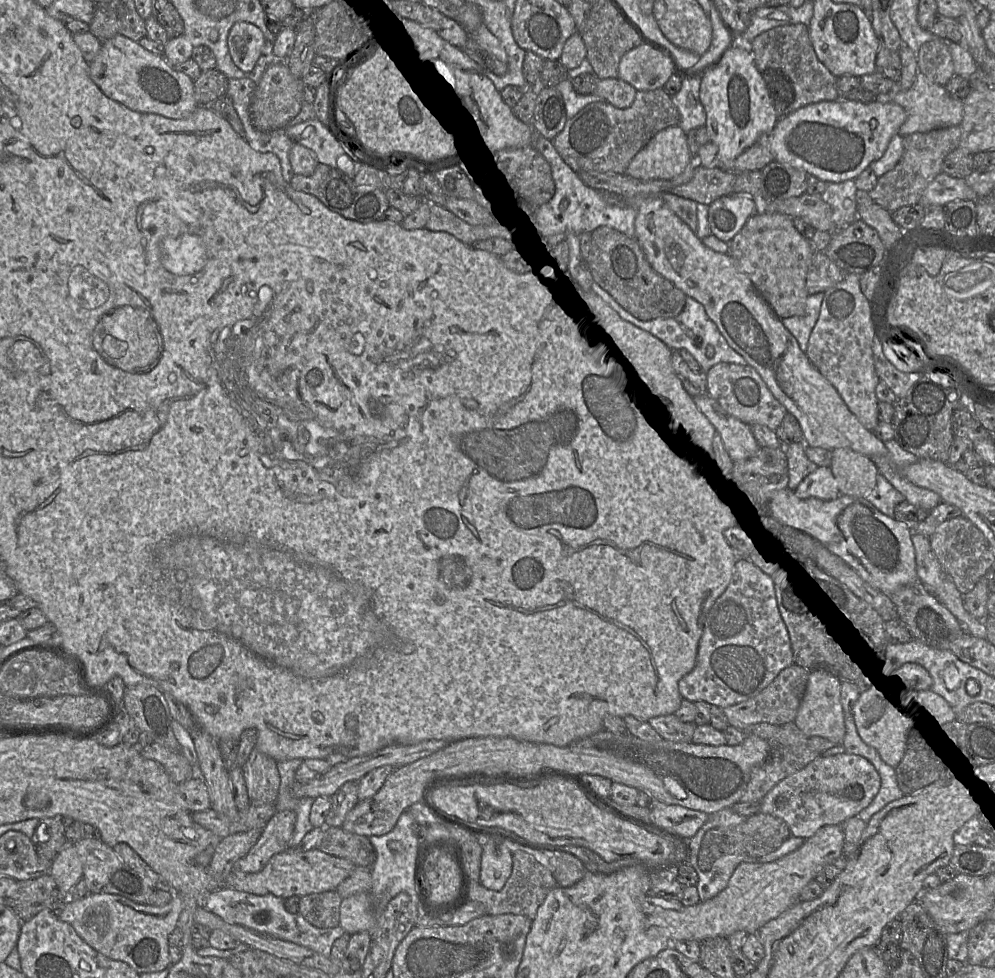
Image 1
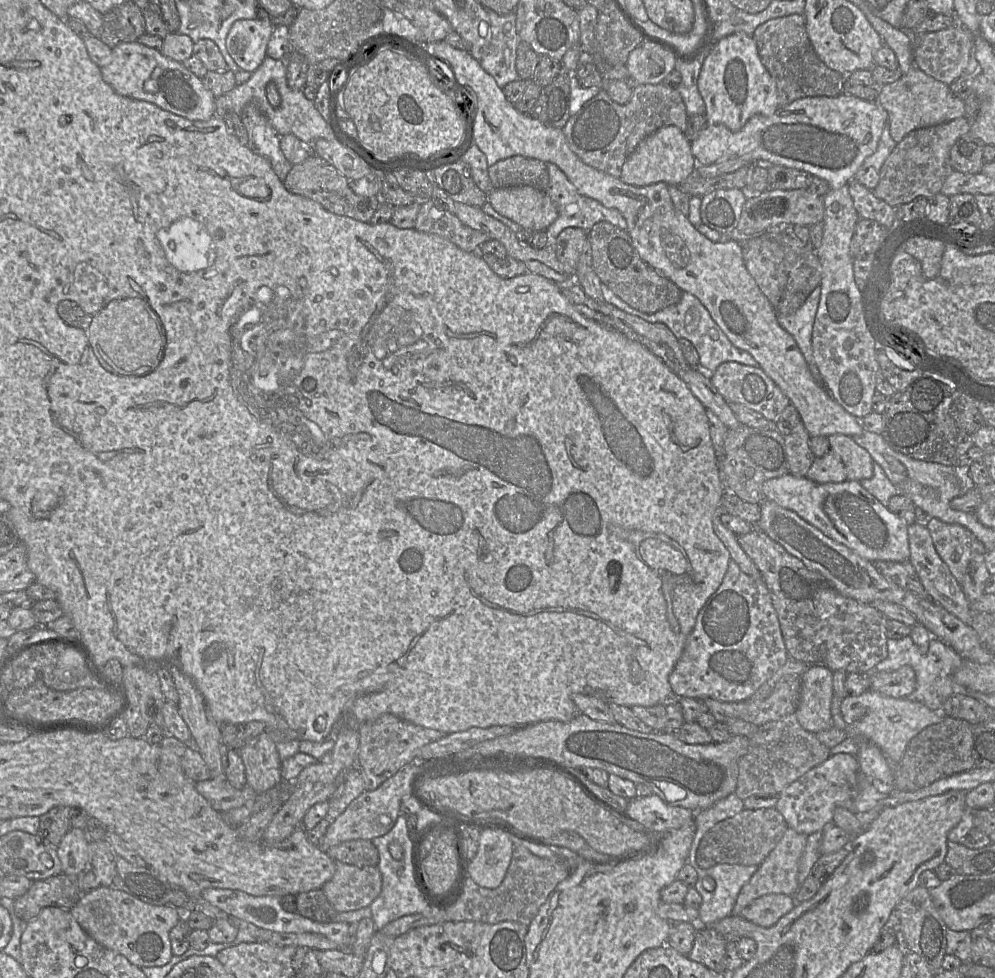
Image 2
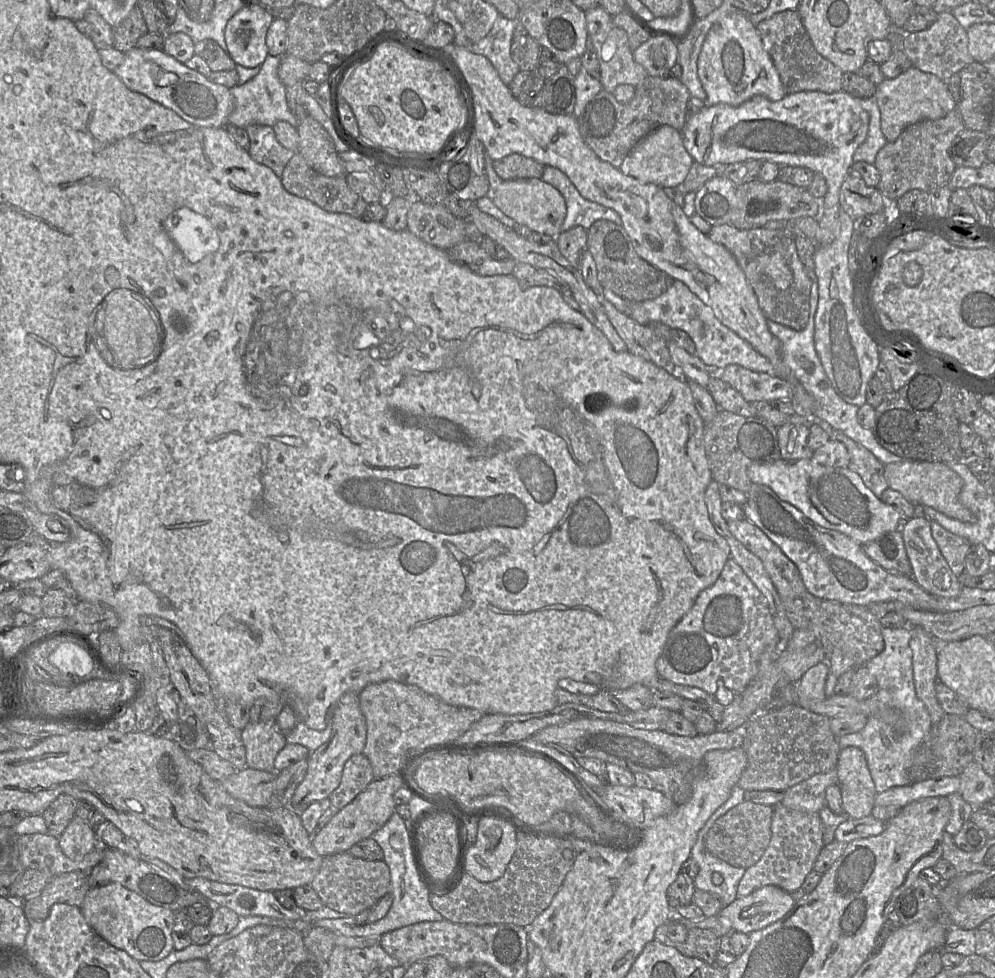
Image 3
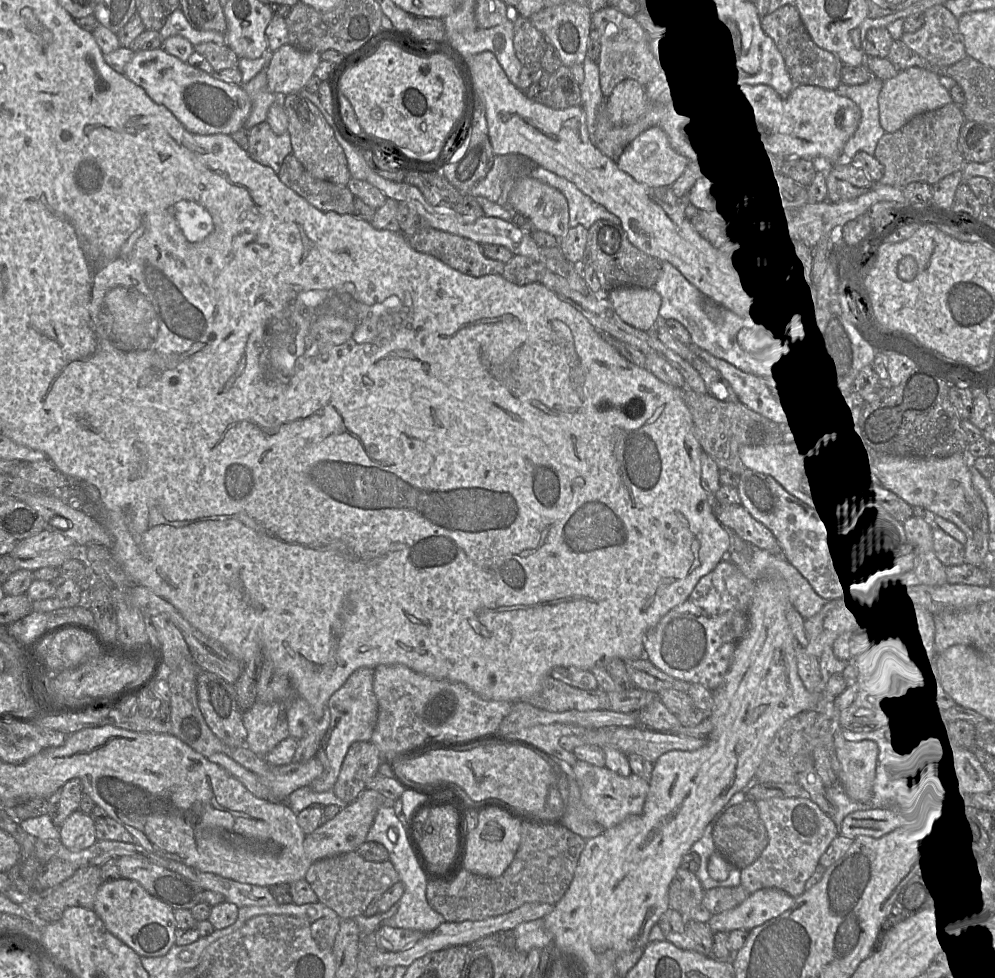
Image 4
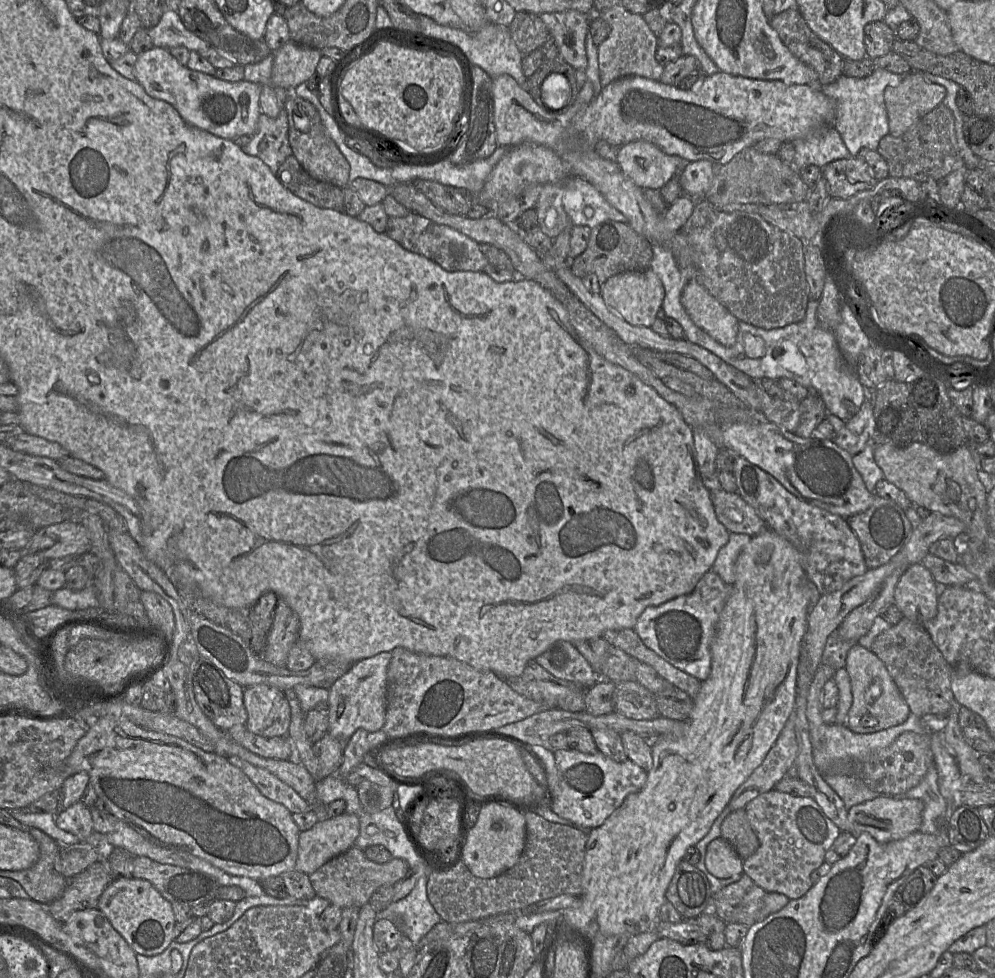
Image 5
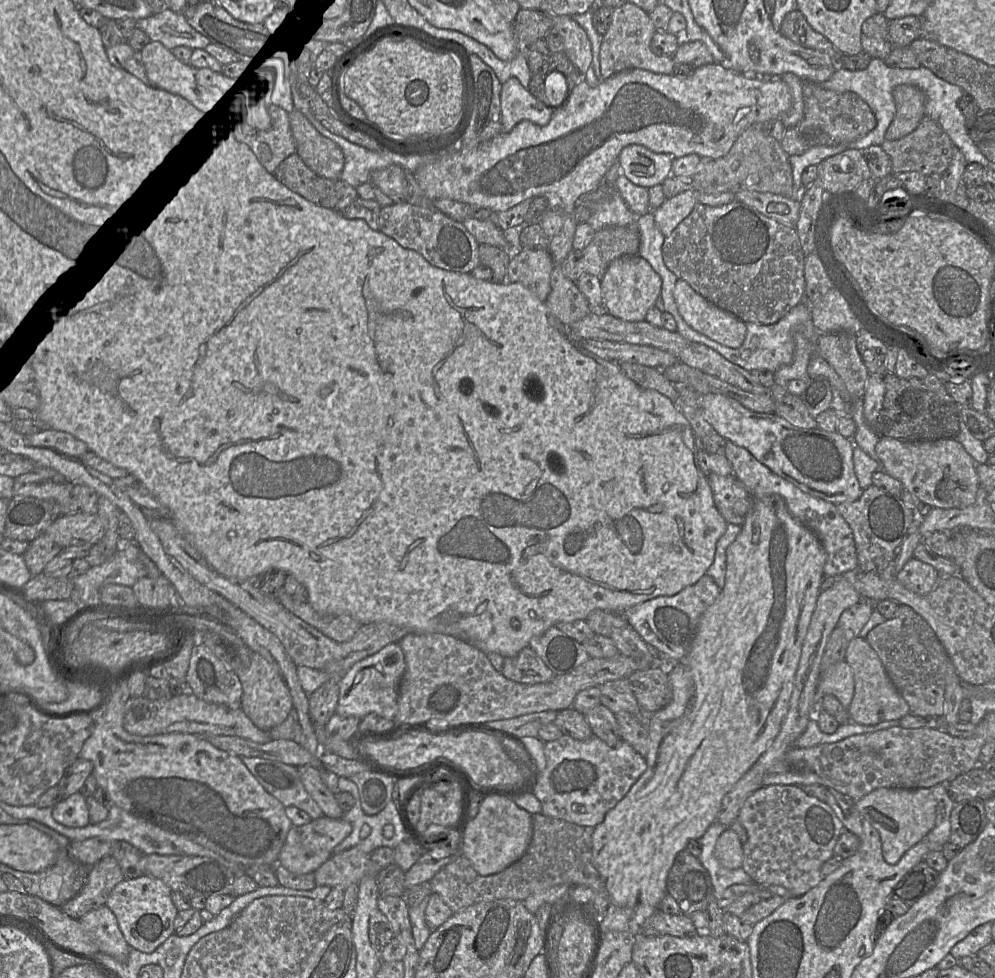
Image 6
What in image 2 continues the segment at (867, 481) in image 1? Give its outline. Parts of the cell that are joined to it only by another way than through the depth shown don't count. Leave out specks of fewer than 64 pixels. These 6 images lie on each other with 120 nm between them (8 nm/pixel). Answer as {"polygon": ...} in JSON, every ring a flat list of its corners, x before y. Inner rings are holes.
{"polygon":[[832,434,827,437,830,449,837,453,847,473,847,480,861,481,873,476,873,459,866,449,859,446,852,436]]}

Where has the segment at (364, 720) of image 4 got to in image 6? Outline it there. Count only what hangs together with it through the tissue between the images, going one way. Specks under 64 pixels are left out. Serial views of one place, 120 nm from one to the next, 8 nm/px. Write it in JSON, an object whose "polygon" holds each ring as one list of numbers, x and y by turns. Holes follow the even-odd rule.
{"polygon":[[387,644,377,653,358,662,338,679,339,697,336,714,342,717,363,718,369,713,376,713,394,720,398,710,398,689,406,668,404,653,398,644]]}

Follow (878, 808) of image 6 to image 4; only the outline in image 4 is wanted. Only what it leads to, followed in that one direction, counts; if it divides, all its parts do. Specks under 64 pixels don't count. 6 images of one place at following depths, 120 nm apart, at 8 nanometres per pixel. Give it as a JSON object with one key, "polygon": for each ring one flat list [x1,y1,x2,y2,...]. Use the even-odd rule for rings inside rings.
{"polygon":[[886,809,859,810,847,815,840,826,840,835,855,839,860,835,880,838,899,827,904,821]]}

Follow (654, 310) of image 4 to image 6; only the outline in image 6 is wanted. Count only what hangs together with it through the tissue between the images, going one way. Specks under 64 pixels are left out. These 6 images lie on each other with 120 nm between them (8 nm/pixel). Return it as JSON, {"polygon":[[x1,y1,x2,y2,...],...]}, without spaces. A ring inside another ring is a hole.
{"polygon":[[639,254,617,258,608,266,601,279,604,309,610,315,625,321,643,321,648,310,655,306,660,297,661,288,661,277]]}

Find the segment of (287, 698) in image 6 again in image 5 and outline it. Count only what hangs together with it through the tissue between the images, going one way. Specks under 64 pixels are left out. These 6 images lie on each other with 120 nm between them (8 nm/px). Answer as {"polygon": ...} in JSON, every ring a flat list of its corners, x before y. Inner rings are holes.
{"polygon":[[266,684,244,688,247,729,259,736,286,736,290,725,290,706,284,691]]}

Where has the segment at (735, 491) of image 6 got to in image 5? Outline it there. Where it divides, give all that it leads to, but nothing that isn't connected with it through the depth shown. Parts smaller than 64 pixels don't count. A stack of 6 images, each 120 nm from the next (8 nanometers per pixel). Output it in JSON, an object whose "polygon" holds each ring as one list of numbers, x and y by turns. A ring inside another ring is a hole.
{"polygon":[[715,490,710,492,717,519,730,533,743,533,751,537,767,529,764,520,738,492]]}

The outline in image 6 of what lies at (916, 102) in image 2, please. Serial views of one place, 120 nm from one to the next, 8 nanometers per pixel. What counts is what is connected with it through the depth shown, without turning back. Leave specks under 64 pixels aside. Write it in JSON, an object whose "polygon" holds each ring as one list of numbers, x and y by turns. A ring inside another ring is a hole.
{"polygon":[[908,84,896,86,892,91,896,114,885,132,885,140,900,139,914,131,924,117,925,94]]}

